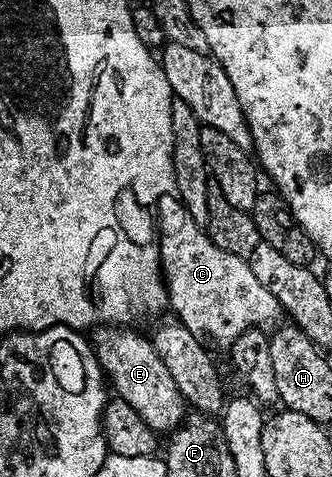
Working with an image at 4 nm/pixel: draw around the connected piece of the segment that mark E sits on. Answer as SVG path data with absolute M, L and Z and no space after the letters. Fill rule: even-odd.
M126 324L95 326L92 330L92 345L113 393L132 404L148 428L155 432L173 432L182 425L188 414L188 403L180 388L176 388L176 380L172 380L168 367L164 360L160 360L153 341L147 335L145 338L137 334L134 328Z

